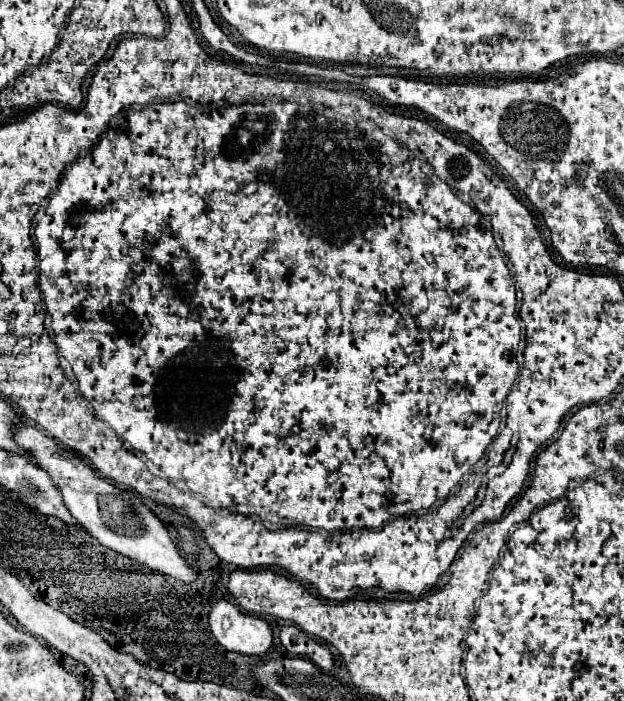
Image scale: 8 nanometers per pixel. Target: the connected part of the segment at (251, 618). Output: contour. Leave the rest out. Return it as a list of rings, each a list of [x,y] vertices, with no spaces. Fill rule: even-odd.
[[[219,599],[211,605],[209,627],[219,645],[243,655],[263,655],[273,641],[271,627],[257,615],[243,613],[233,603]]]

